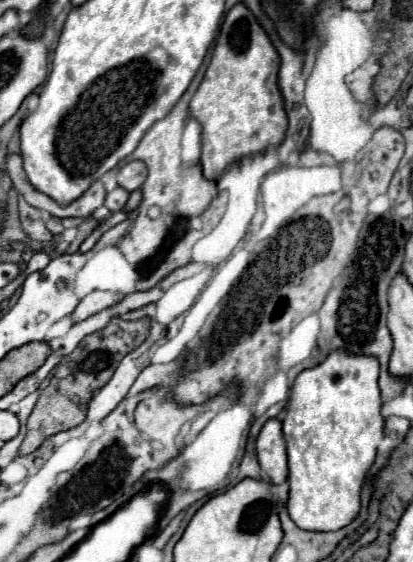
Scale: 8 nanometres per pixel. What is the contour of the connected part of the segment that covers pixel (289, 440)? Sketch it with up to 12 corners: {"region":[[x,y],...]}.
{"region":[[332,352],[294,380],[288,514],[356,520],[384,436],[378,360]]}

